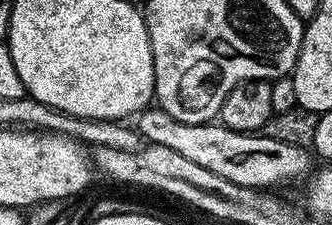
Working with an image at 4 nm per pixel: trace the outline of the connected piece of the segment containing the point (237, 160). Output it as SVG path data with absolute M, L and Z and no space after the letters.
M146 108L136 115L135 129L146 143L172 148L187 156L187 160L194 164L215 172L215 176L223 176L223 180L231 180L231 184L239 184L252 190L277 188L273 186L293 182L296 178L304 179L314 169L314 155L306 147L283 144L283 140L268 138L264 132L240 134L220 124L187 124L175 120L175 116L160 108Z

